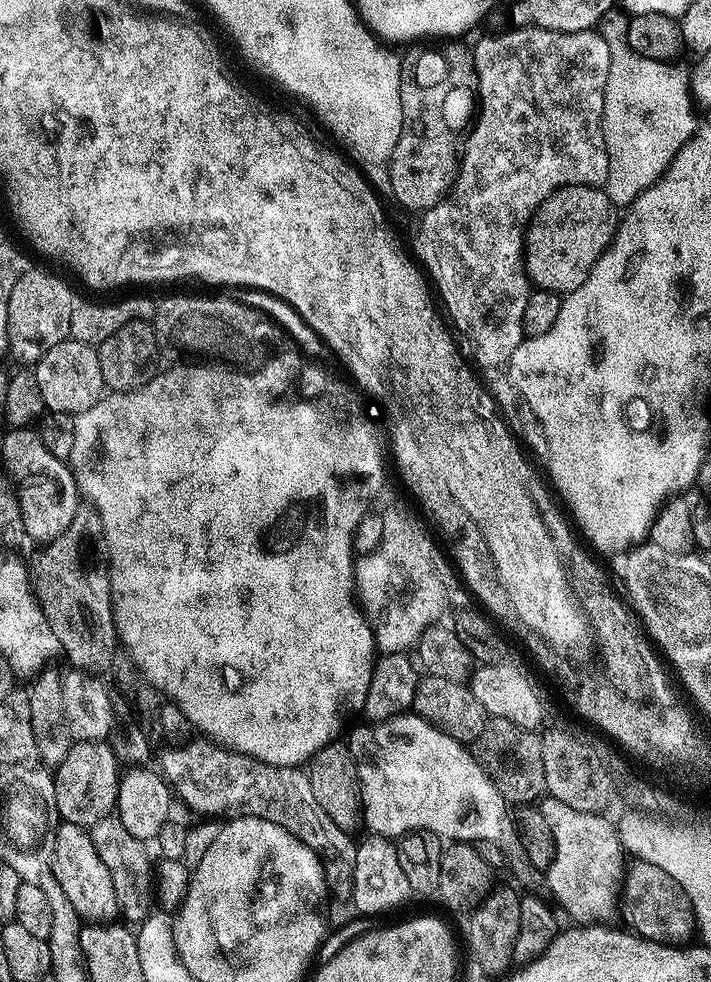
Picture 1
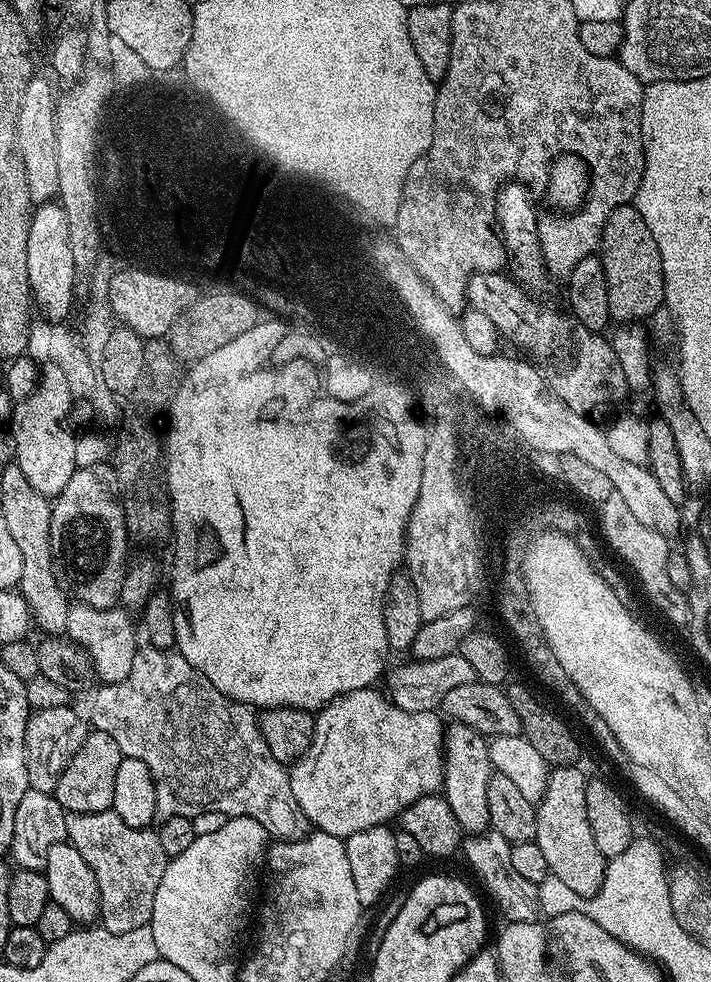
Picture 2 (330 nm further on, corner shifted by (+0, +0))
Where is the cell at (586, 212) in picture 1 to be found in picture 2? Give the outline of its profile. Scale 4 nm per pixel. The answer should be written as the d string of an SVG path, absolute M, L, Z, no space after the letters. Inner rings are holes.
M635 203L618 206L610 218L606 218L598 255L606 274L606 290L613 321L644 322L640 320L661 311L664 303L662 254L658 254L654 234L650 234L646 222L642 222L642 214L638 214Z

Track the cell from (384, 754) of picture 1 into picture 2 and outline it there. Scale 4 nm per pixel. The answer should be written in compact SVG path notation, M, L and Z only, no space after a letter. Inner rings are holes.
M375 687L363 688L348 692L345 696L339 696L331 704L321 708L316 716L316 732L312 736L310 746L306 754L297 758L295 764L291 765L288 777L290 778L290 790L294 790L294 798L298 806L302 806L302 814L306 814L309 825L313 829L334 834L341 838L347 838L358 834L358 830L370 830L379 824L387 825L395 821L401 812L423 796L430 796L441 791L444 783L444 729L445 725L440 724L441 717L435 711L430 712L411 712L402 710L388 699L383 691L376 692Z

